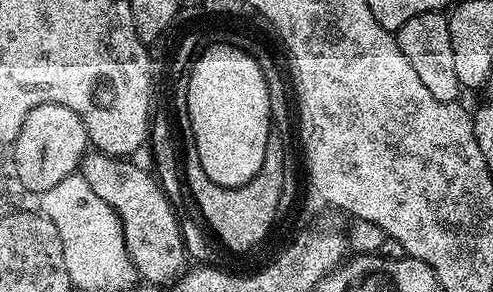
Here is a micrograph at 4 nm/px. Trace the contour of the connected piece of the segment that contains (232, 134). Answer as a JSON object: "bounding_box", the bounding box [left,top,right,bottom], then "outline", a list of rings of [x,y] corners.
{"bounding_box":[184,45,274,190],"outline":[[[217,45],[201,49],[190,72],[189,90],[184,95],[194,143],[197,145],[195,161],[211,182],[225,186],[228,190],[244,186],[254,180],[254,176],[258,176],[258,168],[262,168],[262,160],[266,156],[266,144],[274,134],[272,122],[268,119],[272,114],[272,98],[268,95],[270,83],[265,78],[265,71],[265,67],[257,63],[247,51],[237,46]]]}

